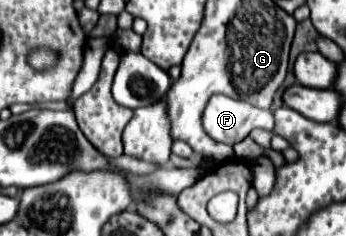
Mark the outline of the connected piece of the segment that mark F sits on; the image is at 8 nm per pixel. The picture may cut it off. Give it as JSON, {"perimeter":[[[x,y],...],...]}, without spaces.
{"perimeter":[[[213,95],[203,113],[203,127],[215,141],[235,145],[257,127],[275,133],[275,119],[271,111],[257,109],[227,95]]]}

